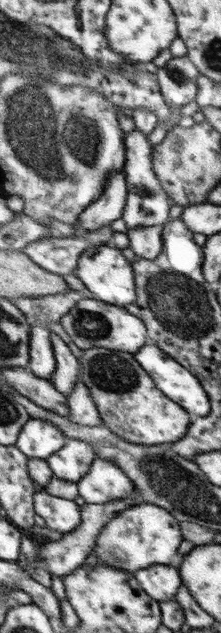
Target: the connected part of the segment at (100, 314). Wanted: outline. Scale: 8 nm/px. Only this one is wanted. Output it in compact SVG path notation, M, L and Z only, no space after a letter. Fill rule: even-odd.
M82 298L70 309L70 313L60 319L60 324L69 335L71 342L80 349L106 348L114 351L138 353L142 347L150 343L147 324L137 315L119 305L106 303L104 300Z

